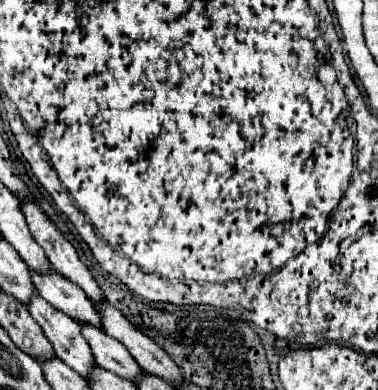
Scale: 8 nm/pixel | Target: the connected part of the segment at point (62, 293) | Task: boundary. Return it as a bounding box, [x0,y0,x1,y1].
[32,271,102,329]

